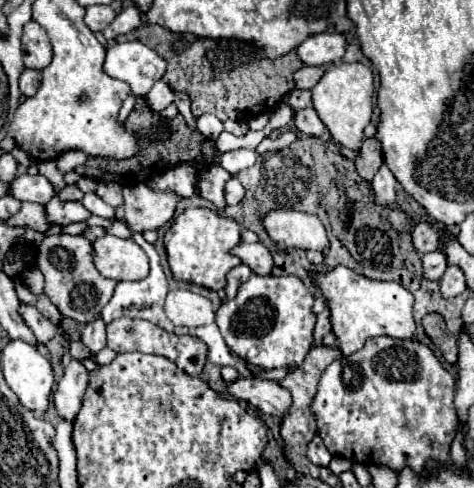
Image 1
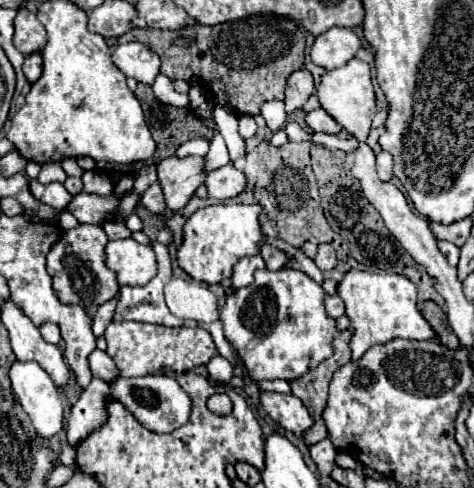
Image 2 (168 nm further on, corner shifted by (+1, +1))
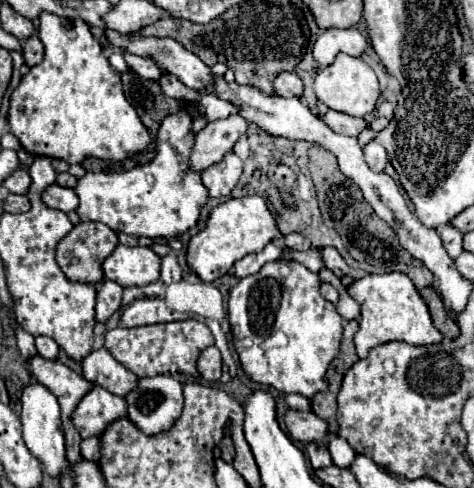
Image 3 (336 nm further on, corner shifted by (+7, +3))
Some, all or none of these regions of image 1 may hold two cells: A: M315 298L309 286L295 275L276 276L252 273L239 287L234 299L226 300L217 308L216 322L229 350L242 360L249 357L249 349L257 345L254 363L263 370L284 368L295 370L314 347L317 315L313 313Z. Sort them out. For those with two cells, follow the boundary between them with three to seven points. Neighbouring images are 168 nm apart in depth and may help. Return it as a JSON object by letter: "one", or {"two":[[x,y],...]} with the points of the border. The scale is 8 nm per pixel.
{"A":"one"}

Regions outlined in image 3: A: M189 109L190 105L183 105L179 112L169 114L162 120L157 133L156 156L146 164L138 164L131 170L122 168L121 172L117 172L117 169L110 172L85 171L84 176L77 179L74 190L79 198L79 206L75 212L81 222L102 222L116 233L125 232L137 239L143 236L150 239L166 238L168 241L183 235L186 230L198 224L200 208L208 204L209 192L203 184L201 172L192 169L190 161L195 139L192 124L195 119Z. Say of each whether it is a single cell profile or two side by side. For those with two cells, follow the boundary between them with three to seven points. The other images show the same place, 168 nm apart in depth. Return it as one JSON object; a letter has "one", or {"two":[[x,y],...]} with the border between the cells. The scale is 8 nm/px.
{"A":"one"}

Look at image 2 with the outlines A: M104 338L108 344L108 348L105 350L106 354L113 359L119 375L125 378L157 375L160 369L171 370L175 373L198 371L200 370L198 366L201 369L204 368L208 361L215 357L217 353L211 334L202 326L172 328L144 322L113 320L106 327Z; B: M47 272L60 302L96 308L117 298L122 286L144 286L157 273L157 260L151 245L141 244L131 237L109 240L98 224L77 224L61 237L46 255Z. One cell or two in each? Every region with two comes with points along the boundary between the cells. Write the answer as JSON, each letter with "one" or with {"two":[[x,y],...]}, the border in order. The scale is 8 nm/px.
{"A":"one","B":{"two":[[109,240],[104,246],[104,262],[116,275],[117,283],[120,287]]}}

